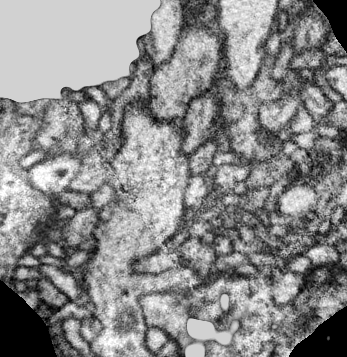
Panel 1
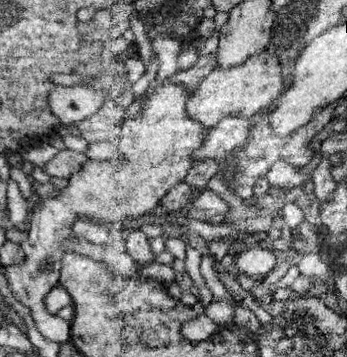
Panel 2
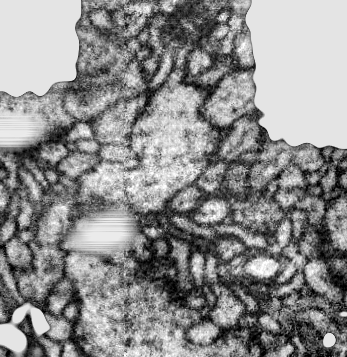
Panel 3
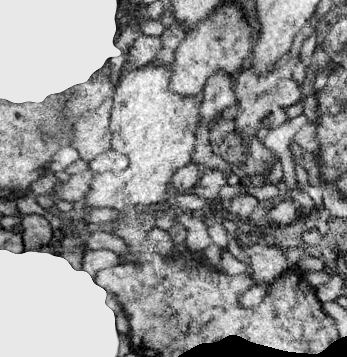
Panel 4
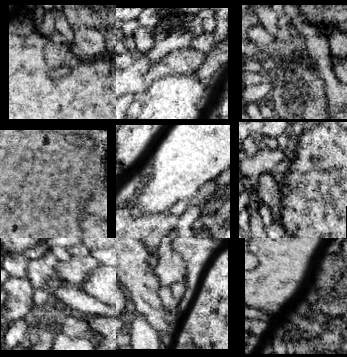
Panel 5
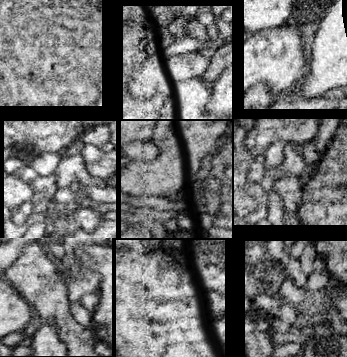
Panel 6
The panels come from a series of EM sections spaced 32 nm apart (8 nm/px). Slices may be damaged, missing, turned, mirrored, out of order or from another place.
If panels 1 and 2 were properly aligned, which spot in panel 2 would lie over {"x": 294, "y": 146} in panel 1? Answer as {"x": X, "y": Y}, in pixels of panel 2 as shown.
{"x": 282, "y": 216}

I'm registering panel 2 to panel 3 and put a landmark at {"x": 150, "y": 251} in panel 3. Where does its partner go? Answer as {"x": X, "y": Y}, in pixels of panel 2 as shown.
{"x": 143, "y": 248}

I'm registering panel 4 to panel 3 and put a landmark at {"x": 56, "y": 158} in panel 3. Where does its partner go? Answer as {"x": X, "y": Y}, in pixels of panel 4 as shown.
{"x": 50, "y": 190}

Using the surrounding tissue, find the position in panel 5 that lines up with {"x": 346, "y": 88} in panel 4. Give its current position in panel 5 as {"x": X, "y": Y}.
{"x": 332, "y": 143}

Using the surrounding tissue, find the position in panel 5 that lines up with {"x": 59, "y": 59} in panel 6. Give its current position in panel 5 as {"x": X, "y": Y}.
{"x": 39, "y": 193}

